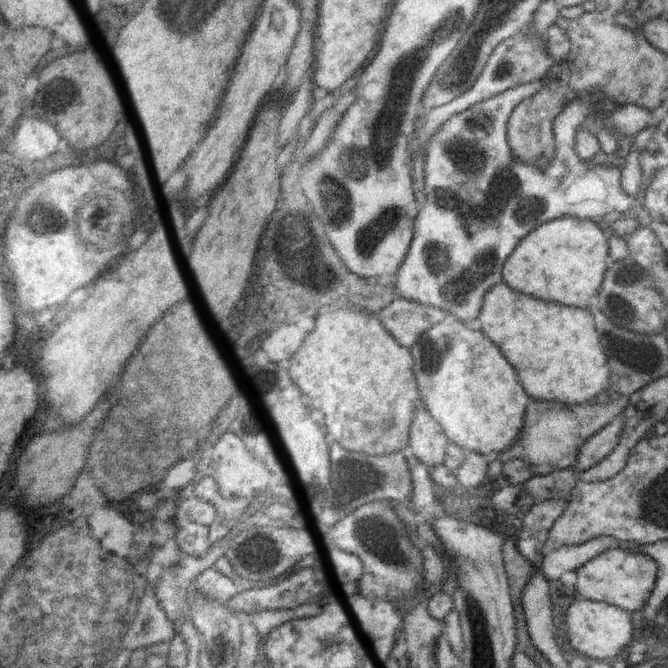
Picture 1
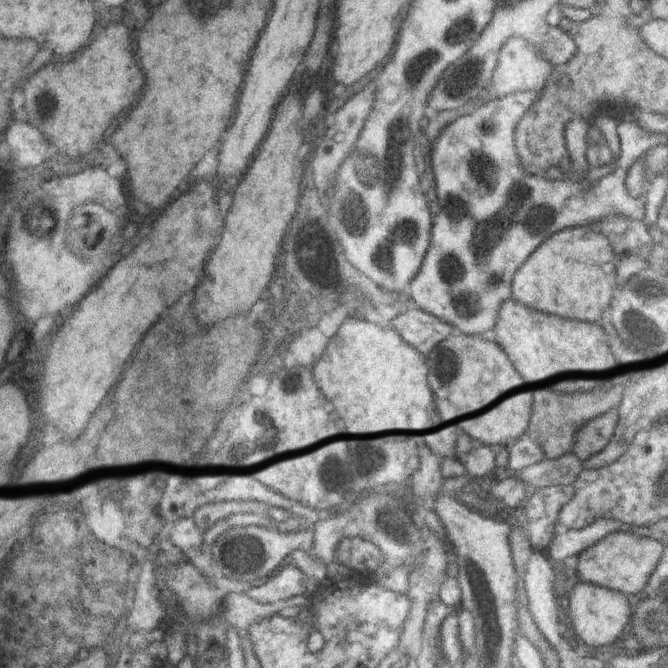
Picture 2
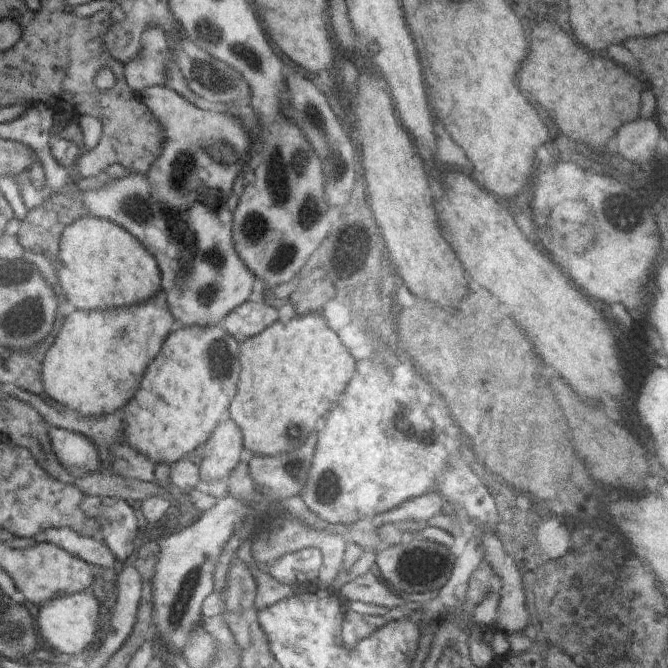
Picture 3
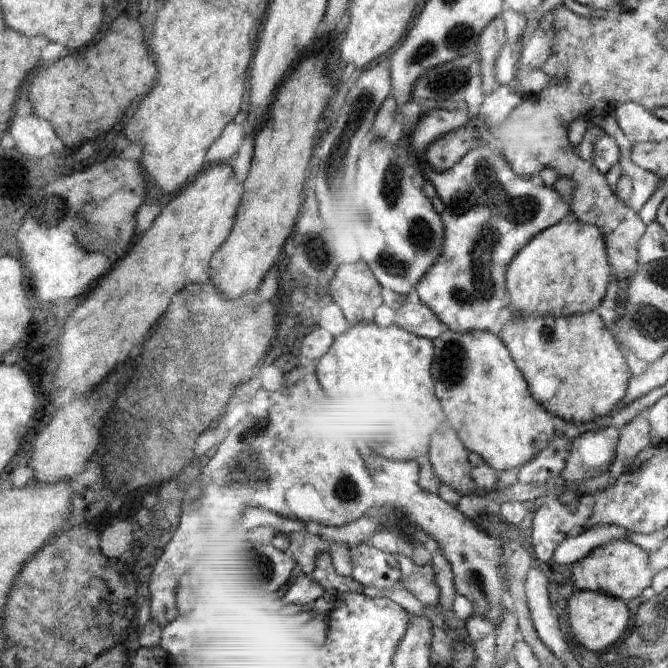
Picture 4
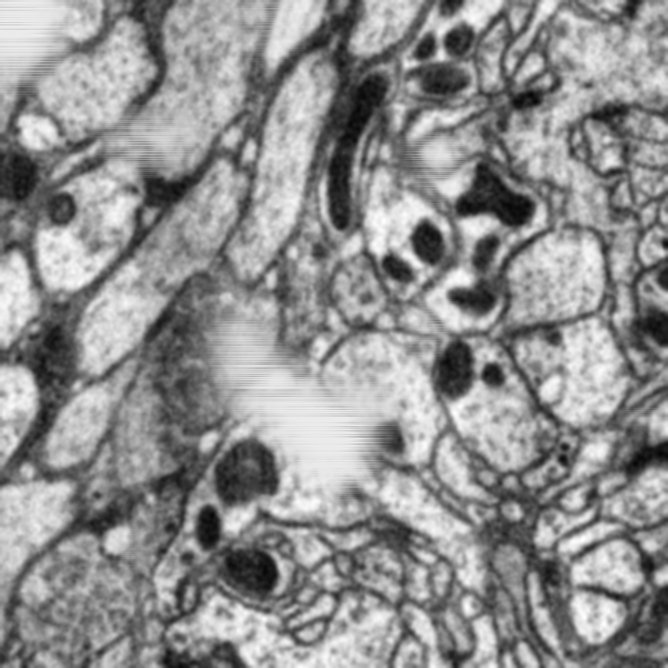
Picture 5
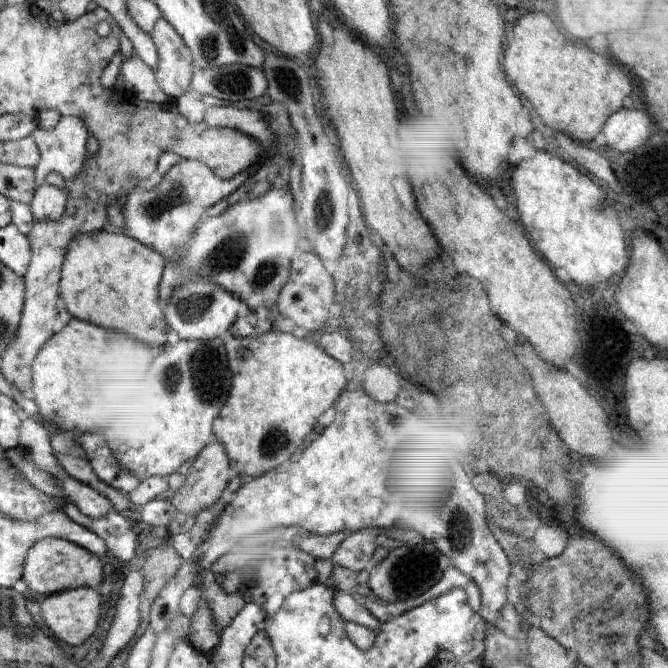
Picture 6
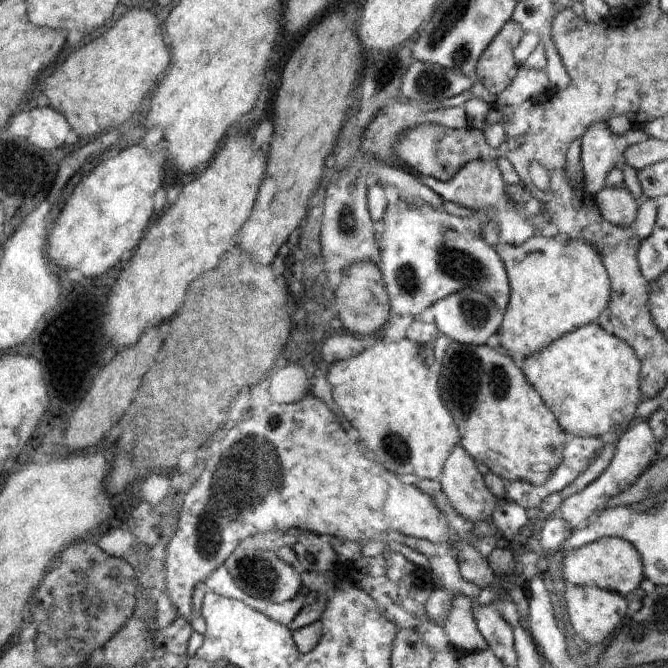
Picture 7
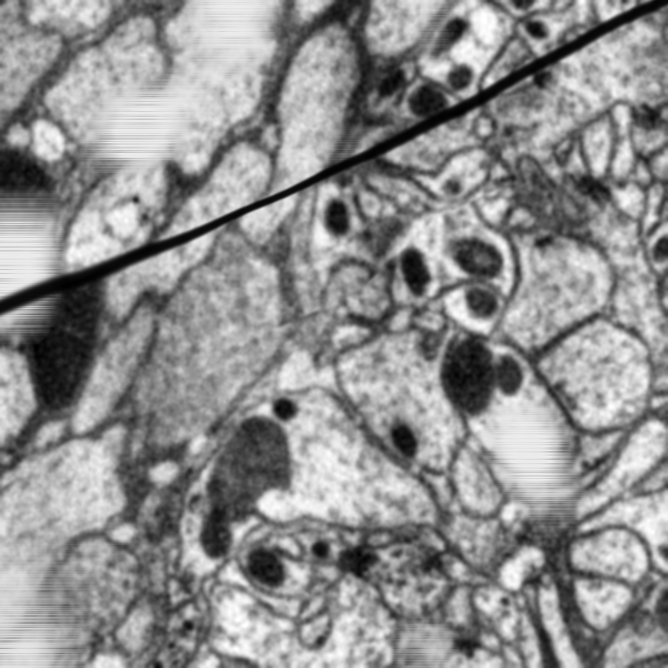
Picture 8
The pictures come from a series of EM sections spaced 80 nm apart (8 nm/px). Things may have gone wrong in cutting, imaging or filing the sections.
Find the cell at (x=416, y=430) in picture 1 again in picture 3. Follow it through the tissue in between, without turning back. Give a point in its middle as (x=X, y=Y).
(x=221, y=451)

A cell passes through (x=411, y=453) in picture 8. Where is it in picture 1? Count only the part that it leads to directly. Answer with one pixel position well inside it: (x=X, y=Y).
(x=358, y=376)

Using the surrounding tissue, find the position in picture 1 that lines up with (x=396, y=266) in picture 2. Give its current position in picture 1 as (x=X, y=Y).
(x=384, y=260)

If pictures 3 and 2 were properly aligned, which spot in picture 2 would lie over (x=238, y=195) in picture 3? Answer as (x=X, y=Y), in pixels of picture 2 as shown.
(x=431, y=206)

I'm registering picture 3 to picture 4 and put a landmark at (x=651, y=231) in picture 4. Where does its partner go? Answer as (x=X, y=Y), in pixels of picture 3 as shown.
(x=16, y=231)

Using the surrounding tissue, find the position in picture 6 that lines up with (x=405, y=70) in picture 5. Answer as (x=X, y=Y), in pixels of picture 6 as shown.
(x=262, y=70)

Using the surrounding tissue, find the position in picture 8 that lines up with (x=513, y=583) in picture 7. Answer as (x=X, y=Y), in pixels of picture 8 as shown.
(x=519, y=573)

